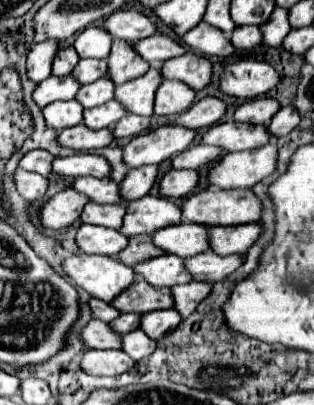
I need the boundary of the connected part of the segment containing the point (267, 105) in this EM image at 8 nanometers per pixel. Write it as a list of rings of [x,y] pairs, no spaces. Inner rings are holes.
[[[257,97],[257,99],[251,99],[247,103],[243,103],[241,107],[237,107],[235,111],[235,121],[241,121],[241,123],[269,123],[271,117],[279,111],[279,103],[271,97]]]

